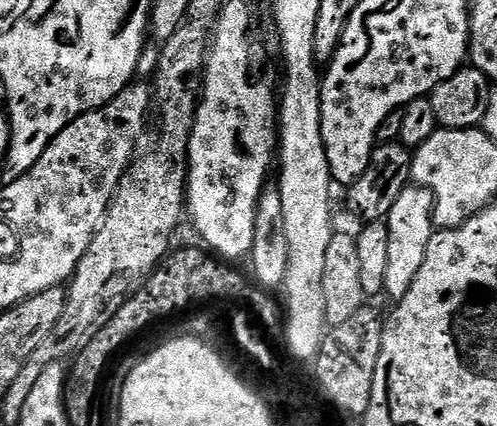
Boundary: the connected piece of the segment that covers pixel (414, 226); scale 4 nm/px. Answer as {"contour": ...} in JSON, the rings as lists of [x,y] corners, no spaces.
{"contour":[[[411,185],[396,197],[396,205],[384,220],[388,233],[388,270],[384,277],[385,294],[391,295],[394,301],[402,299],[412,289],[412,281],[416,281],[416,273],[420,273],[420,265],[424,265],[424,253],[428,253],[428,241],[432,241],[435,233],[434,198],[428,189]]]}

